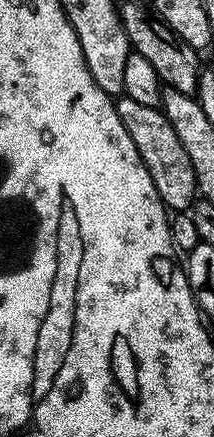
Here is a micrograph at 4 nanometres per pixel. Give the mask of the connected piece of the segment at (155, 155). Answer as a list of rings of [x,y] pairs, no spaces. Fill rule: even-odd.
[[[122,95],[116,101],[119,122],[123,122],[123,130],[131,134],[131,142],[135,142],[135,150],[139,150],[139,158],[143,166],[147,166],[147,174],[151,174],[151,182],[155,182],[155,190],[165,203],[166,209],[177,212],[192,209],[193,201],[198,199],[197,179],[191,166],[191,158],[187,158],[187,150],[183,150],[183,142],[175,134],[175,126],[167,122],[160,107],[152,108],[135,102],[135,98]]]

